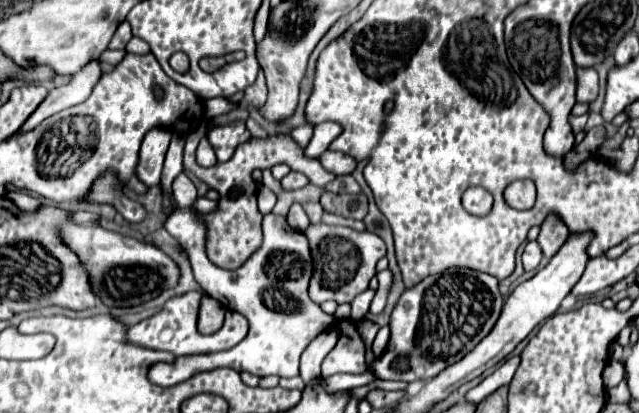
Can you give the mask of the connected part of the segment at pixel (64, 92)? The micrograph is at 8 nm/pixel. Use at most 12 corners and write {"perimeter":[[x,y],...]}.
{"perimeter":[[99,59],[53,87],[21,129],[85,101],[101,77]]}

